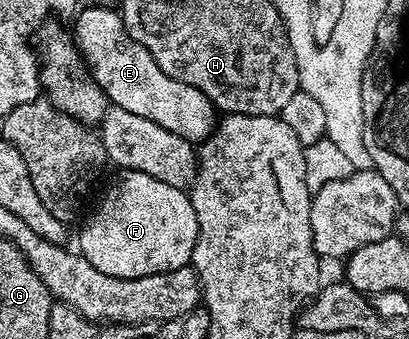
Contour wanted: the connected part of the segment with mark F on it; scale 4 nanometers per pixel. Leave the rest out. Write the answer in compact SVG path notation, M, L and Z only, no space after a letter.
M121 170L119 174L112 188L105 193L104 200L97 205L96 212L85 221L80 231L80 254L90 261L90 265L94 265L94 269L102 269L102 273L110 273L110 277L123 279L146 277L189 266L198 241L198 217L194 213L191 194L183 187L166 185L166 181L158 181L158 177L150 177L146 173Z

